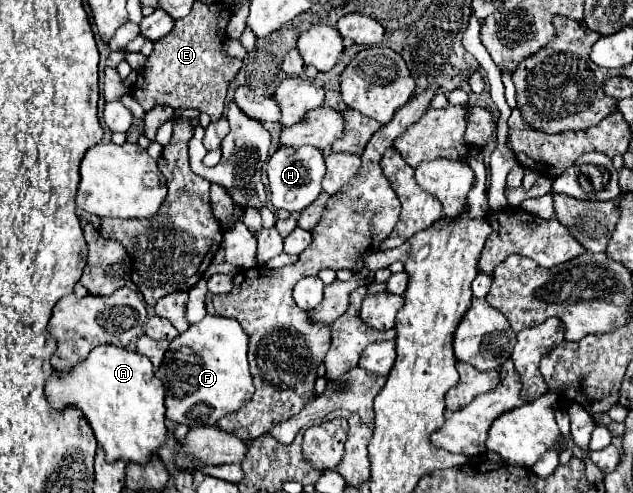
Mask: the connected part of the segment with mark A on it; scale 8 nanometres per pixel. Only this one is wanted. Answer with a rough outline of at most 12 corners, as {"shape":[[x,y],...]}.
{"shape":[[99,345],[45,385],[85,413],[107,461],[167,441],[165,389],[133,349]]}

